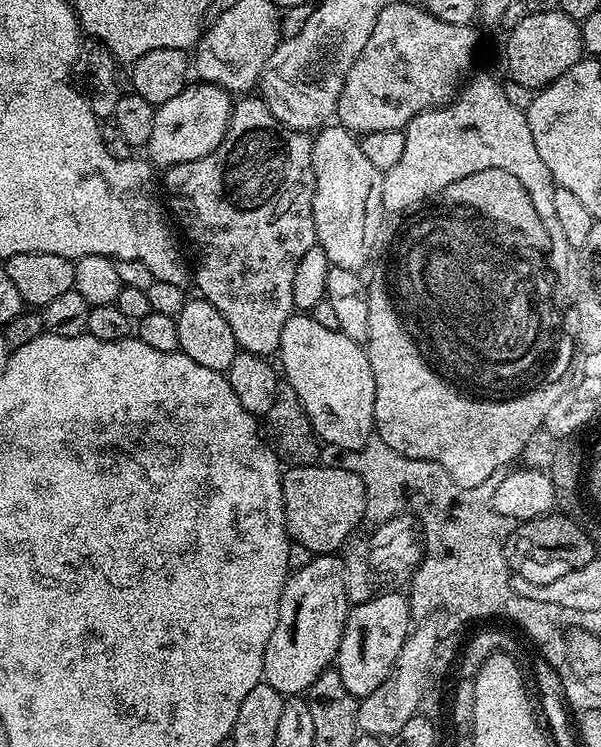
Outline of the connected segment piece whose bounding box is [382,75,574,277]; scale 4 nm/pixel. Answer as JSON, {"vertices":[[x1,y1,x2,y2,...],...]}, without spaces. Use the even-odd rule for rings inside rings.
{"vertices":[[475,76,461,87,451,102,417,112,408,127,403,129,406,146,402,149,402,158,394,170,383,173,385,213,395,212,397,207,404,208,415,192,448,186,450,182,458,182,458,178,466,178,466,174,478,174,478,170,506,170,506,174,514,174,514,178,526,186,526,194,530,194,530,202,534,202,534,210,538,210,542,226,546,226,546,259,551,275,571,277,574,260,568,255,573,255,574,249,570,242,566,242,560,229,554,207,557,186,550,170,546,170,546,162,542,162,538,155,538,146,534,146,528,113,506,98,506,90,500,80,496,81,492,76]]}

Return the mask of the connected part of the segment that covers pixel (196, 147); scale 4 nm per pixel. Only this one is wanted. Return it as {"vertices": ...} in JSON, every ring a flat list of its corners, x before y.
{"vertices":[[189,83,170,102,159,105,154,114,154,130,146,146,146,156,157,169,173,168,182,162,206,158,222,142,232,117,234,100,217,84]]}

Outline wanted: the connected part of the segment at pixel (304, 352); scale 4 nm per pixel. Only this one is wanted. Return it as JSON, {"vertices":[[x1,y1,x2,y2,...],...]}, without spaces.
{"vertices":[[293,314,282,326,282,342,278,359,280,359,279,367,282,369,287,387,292,388,294,394,298,394,313,430,324,444,333,444,347,450,361,449,368,443,376,423,374,374,370,370,367,351,357,341,346,338,346,334,342,334,339,328,326,330,326,326,314,322,310,314]]}

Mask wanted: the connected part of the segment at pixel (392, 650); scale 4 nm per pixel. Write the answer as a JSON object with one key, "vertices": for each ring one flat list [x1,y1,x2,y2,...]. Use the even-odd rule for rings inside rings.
{"vertices":[[385,590,366,602,349,607,342,642,336,651,334,671,340,675,342,686,346,686,352,696,363,698,373,694,382,682,386,682,413,620,414,612,409,607,408,597,400,590]]}

